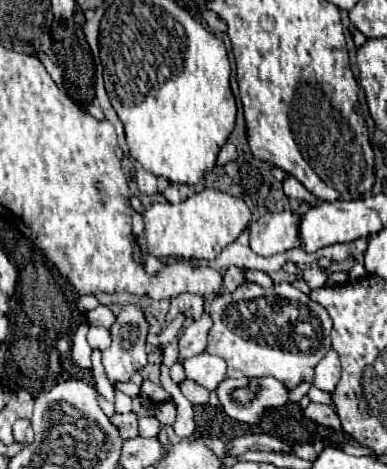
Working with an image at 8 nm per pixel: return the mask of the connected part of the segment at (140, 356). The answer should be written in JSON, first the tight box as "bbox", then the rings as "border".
{"bbox":[103,304,149,366],"border":[[[127,304],[111,326],[113,344],[103,352],[103,366],[145,366],[145,338],[149,322],[143,308]]]}

